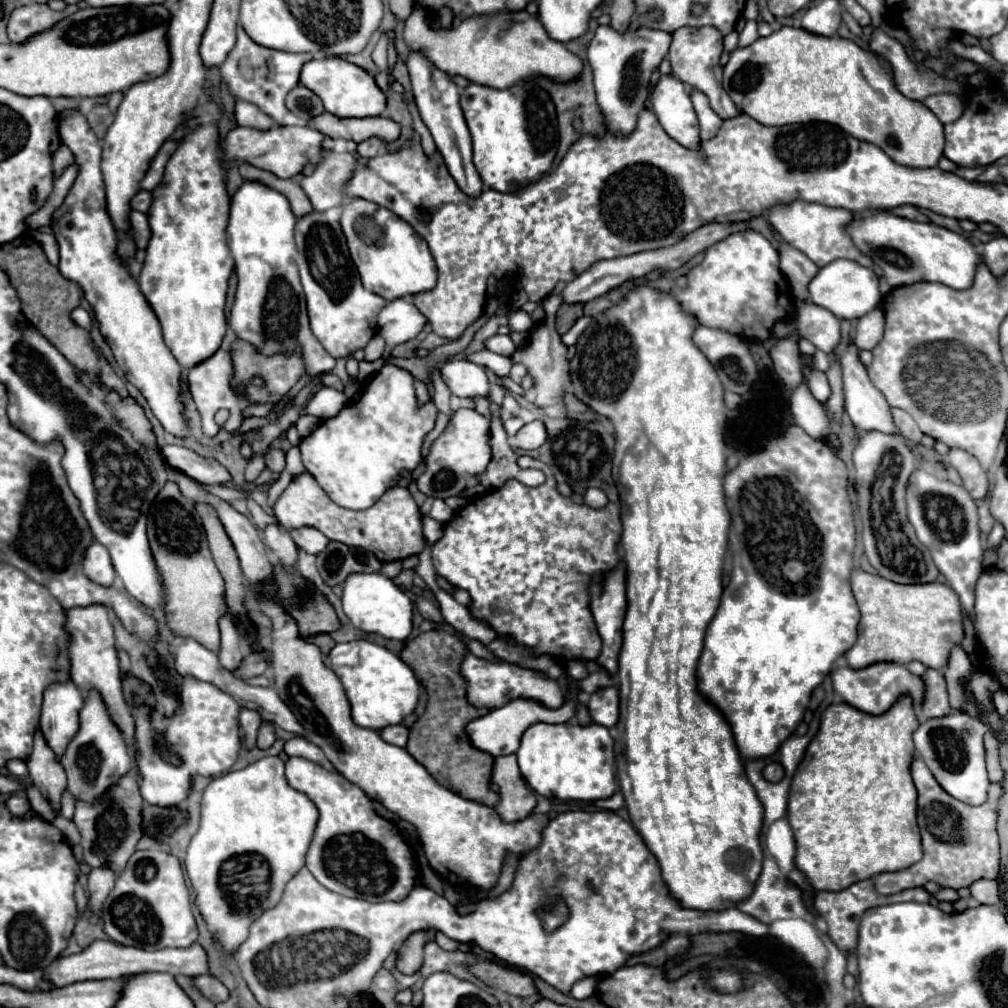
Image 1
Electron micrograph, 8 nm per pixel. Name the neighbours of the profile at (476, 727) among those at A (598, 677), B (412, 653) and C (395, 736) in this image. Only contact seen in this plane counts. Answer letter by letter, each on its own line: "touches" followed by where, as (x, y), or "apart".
A: touches (583, 679)
B: touches (469, 737)
C: apart

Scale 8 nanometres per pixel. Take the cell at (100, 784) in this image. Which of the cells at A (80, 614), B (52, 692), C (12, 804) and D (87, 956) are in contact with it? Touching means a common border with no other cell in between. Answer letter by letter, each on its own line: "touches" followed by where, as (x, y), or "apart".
A: touches (111, 718)
B: touches (77, 729)
C: apart
D: apart

